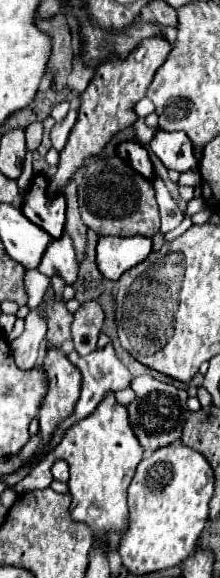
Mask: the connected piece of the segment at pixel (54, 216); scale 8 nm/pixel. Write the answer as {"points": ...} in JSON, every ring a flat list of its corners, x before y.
{"points":[[35,176,31,182,31,188,23,196,23,214,33,220,39,228,49,232,53,238,59,238,63,234,65,226,65,198,63,194,57,194,55,198,47,196,47,178]]}

